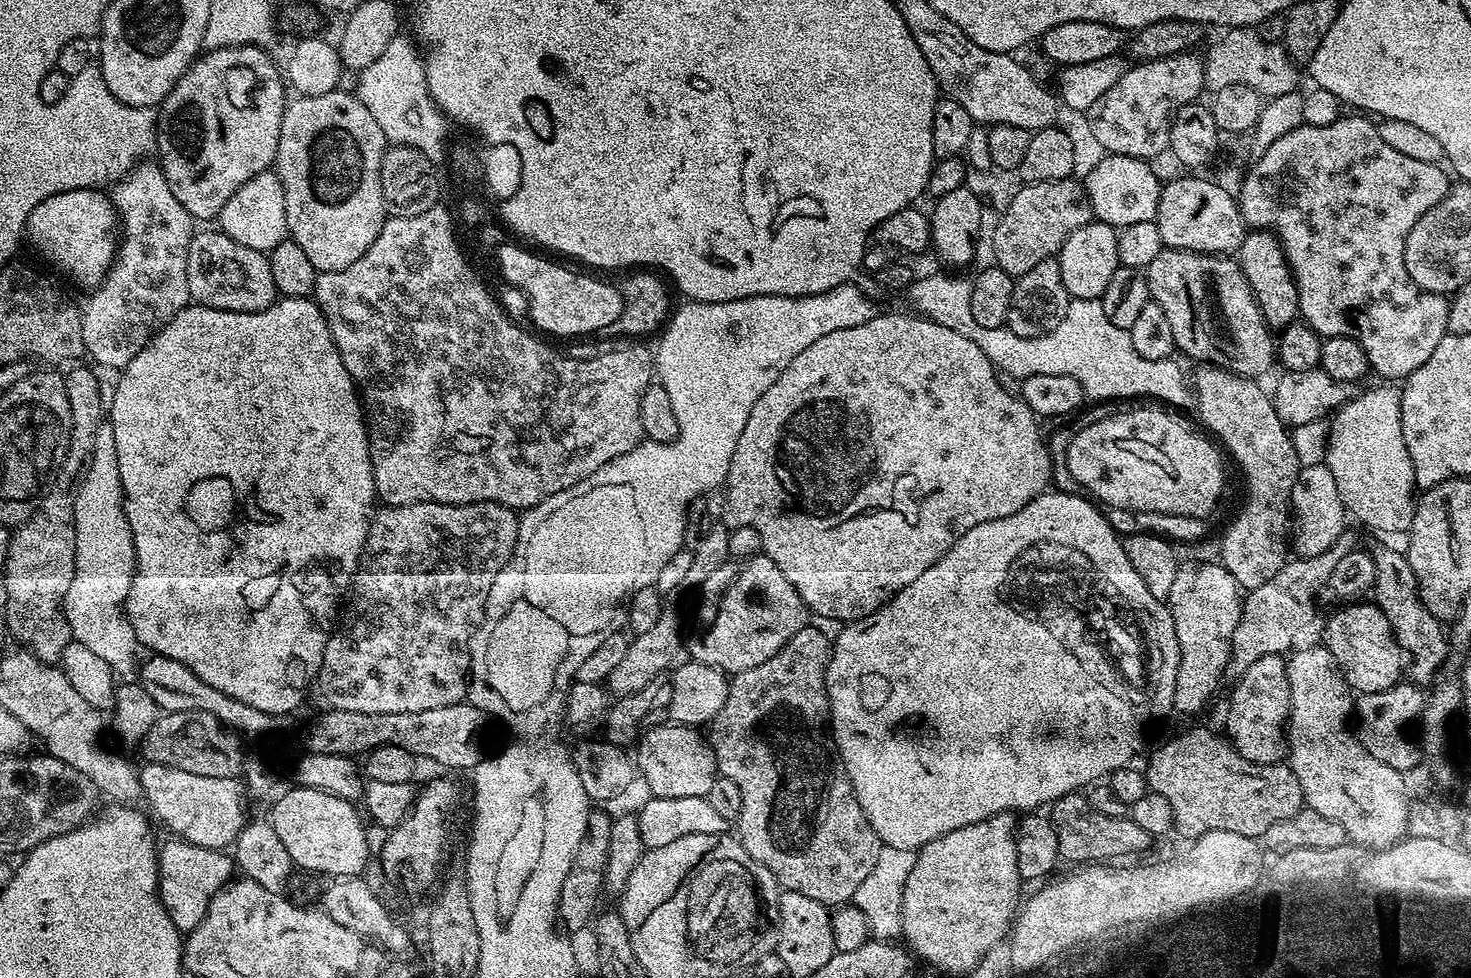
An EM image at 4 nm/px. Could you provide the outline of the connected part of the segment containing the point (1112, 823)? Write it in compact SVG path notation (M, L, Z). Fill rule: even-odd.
M1083 791L1071 792L1062 798L1053 800L1050 805L1050 819L1058 834L1060 860L1069 860L1072 866L1083 866L1097 862L1116 862L1119 856L1132 856L1135 852L1144 852L1154 838L1134 822L1131 815L1111 816L1101 814L1090 806Z

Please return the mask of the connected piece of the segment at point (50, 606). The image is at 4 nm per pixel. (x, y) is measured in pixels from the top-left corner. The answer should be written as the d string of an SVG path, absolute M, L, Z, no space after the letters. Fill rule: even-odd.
M72 366L69 372L64 376L64 385L66 386L66 398L70 398L70 418L72 419L72 433L70 434L70 442L68 443L68 453L66 458L60 463L60 469L56 471L52 478L51 484L48 485L43 498L40 500L40 507L37 508L36 513L25 520L23 524L19 525L9 535L8 538L8 553L6 554L6 562L2 566L2 583L6 586L6 610L4 617L8 623L8 635L14 641L17 640L17 645L23 646L27 651L36 655L37 659L41 660L43 664L51 664L53 666L59 665L64 658L64 651L66 646L73 643L72 631L70 630L70 622L66 622L66 614L64 613L64 599L66 598L66 590L70 590L70 582L74 582L74 574L76 573L76 531L74 530L74 502L76 501L76 487L82 482L82 478L86 474L86 470L90 470L90 462L94 462L94 438L98 438L98 426L102 426L106 422L106 411L102 406L102 394L99 393L98 380L95 377L93 369L76 368L80 366Z

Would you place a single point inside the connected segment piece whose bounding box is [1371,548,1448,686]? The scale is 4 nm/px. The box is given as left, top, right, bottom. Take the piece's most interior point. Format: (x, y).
(1414, 628)

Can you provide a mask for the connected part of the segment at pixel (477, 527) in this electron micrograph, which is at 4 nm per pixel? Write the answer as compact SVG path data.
M422 502L421 504L398 504L384 506L373 515L368 525L368 537L364 543L364 553L360 555L360 567L352 576L352 582L346 589L348 609L344 612L344 621L335 625L328 637L326 650L322 654L322 666L318 677L318 688L324 695L329 709L354 710L358 714L410 714L418 710L438 710L438 706L454 706L468 695L470 679L470 646L472 636L480 629L488 612L488 595L494 578L510 562L520 529L520 516L513 509L494 502L477 504L439 504Z

